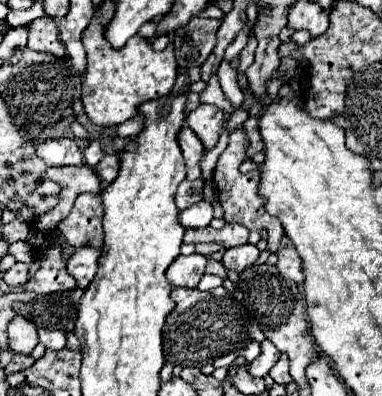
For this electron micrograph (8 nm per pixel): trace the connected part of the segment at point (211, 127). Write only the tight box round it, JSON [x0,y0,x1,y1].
[187,104,223,150]

